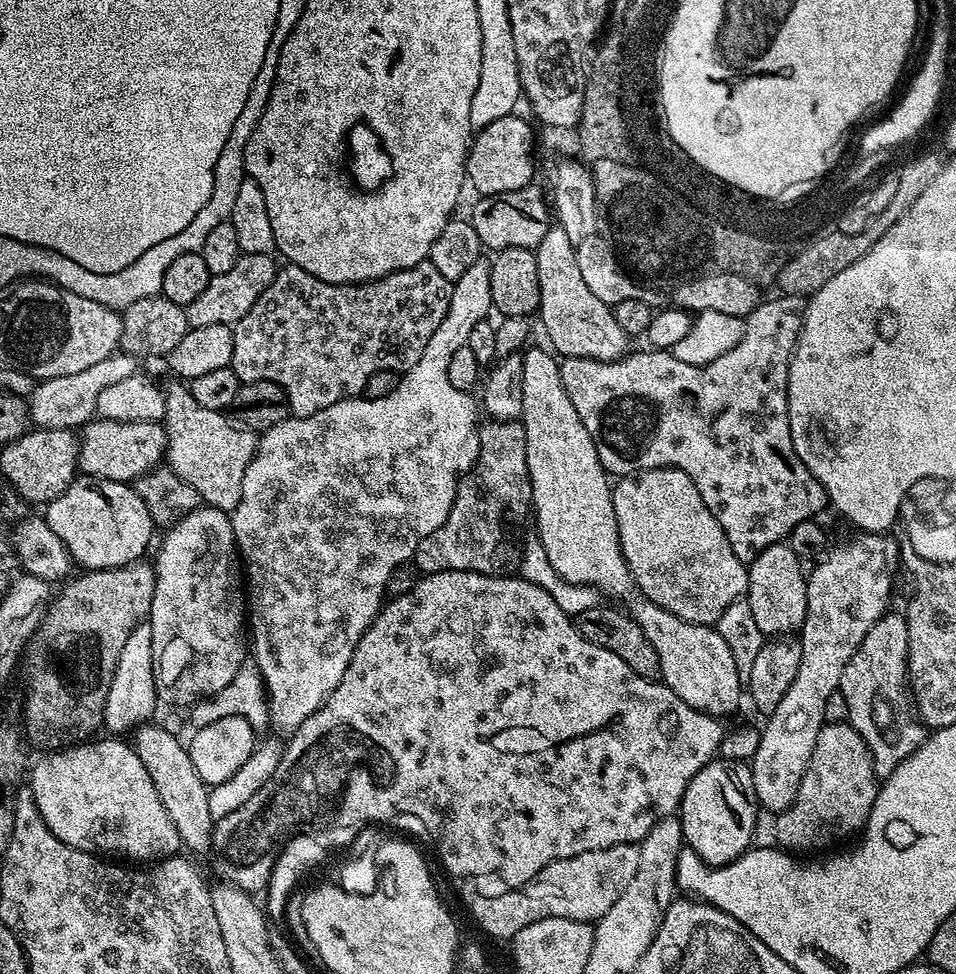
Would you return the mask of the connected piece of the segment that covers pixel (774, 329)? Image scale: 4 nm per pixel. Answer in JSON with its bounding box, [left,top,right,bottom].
[560,294,828,562]

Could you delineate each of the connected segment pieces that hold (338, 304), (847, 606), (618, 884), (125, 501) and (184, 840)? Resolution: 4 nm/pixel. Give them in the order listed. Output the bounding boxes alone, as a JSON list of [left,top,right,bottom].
[[232,263,453,416],[750,532,902,814],[464,844,639,942],[46,480,154,570],[134,722,214,853]]

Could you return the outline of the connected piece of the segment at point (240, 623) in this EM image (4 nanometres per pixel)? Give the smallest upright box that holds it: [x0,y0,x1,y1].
[150,506,246,706]

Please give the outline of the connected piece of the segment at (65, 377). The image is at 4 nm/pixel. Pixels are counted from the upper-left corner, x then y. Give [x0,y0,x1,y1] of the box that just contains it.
[27,350,137,430]

